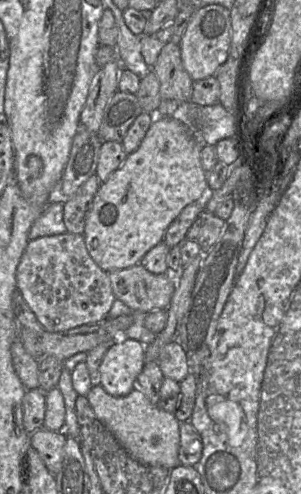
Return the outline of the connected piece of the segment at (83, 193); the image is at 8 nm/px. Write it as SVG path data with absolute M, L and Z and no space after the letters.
M93 175L73 196L68 197L63 209L64 224L68 232L83 235L87 213L101 183L99 177Z

